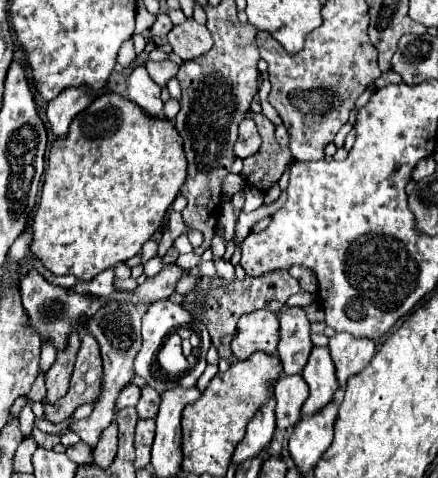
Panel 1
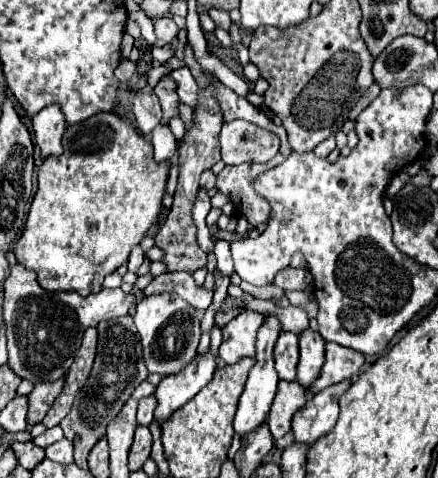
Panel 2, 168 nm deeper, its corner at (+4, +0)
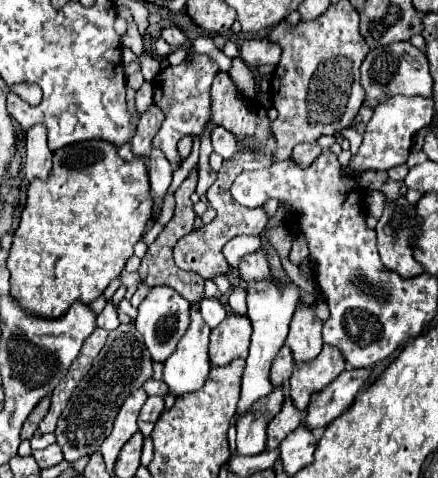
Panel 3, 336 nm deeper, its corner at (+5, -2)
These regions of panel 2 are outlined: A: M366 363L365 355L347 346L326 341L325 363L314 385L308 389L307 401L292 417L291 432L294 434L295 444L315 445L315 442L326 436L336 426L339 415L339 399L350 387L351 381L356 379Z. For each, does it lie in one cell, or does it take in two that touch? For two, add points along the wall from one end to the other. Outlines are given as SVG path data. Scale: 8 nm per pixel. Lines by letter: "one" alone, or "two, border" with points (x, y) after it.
A: two, border (351, 380), (344, 379), (310, 394)

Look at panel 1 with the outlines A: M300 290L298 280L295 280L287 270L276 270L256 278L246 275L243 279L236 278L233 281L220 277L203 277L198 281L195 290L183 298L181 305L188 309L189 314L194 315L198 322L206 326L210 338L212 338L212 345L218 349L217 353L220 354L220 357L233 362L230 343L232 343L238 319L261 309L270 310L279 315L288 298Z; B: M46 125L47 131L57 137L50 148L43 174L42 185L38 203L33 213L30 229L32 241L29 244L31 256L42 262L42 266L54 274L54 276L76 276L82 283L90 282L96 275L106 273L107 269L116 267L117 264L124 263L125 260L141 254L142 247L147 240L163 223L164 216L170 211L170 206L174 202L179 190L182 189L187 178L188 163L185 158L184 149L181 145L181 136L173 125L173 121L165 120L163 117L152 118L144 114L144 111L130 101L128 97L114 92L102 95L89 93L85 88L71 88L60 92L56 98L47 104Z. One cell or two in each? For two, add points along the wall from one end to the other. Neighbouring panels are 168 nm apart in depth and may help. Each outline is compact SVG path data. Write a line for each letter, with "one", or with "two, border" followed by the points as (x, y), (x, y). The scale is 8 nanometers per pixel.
A: one
B: two, border (97, 95), (71, 120), (66, 136), (57, 139)

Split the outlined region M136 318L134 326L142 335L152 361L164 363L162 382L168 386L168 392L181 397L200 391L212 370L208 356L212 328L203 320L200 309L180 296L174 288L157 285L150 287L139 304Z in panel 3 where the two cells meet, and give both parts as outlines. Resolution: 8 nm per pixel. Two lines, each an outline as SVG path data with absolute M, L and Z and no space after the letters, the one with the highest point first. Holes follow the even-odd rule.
M167 285L150 287L147 296L139 304L134 326L142 335L152 361L165 363L165 360L175 351L179 339L190 325L190 305L191 303L185 300L185 297L180 296L174 288L167 287Z
M190 305L190 325L179 342L175 351L165 360L163 368L162 382L168 386L168 392L176 397L188 395L190 392L200 391L200 388L207 381L212 367L208 356L209 335L211 332L209 325L203 320L200 309Z

